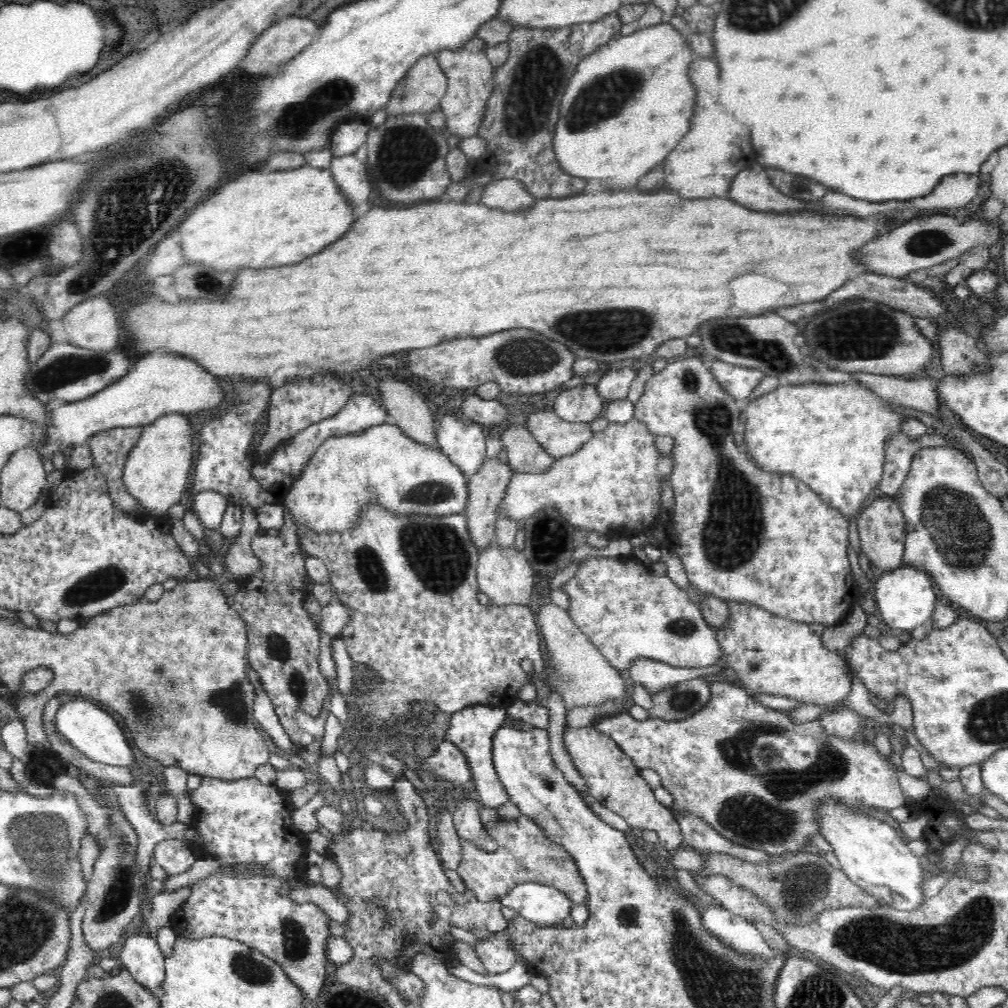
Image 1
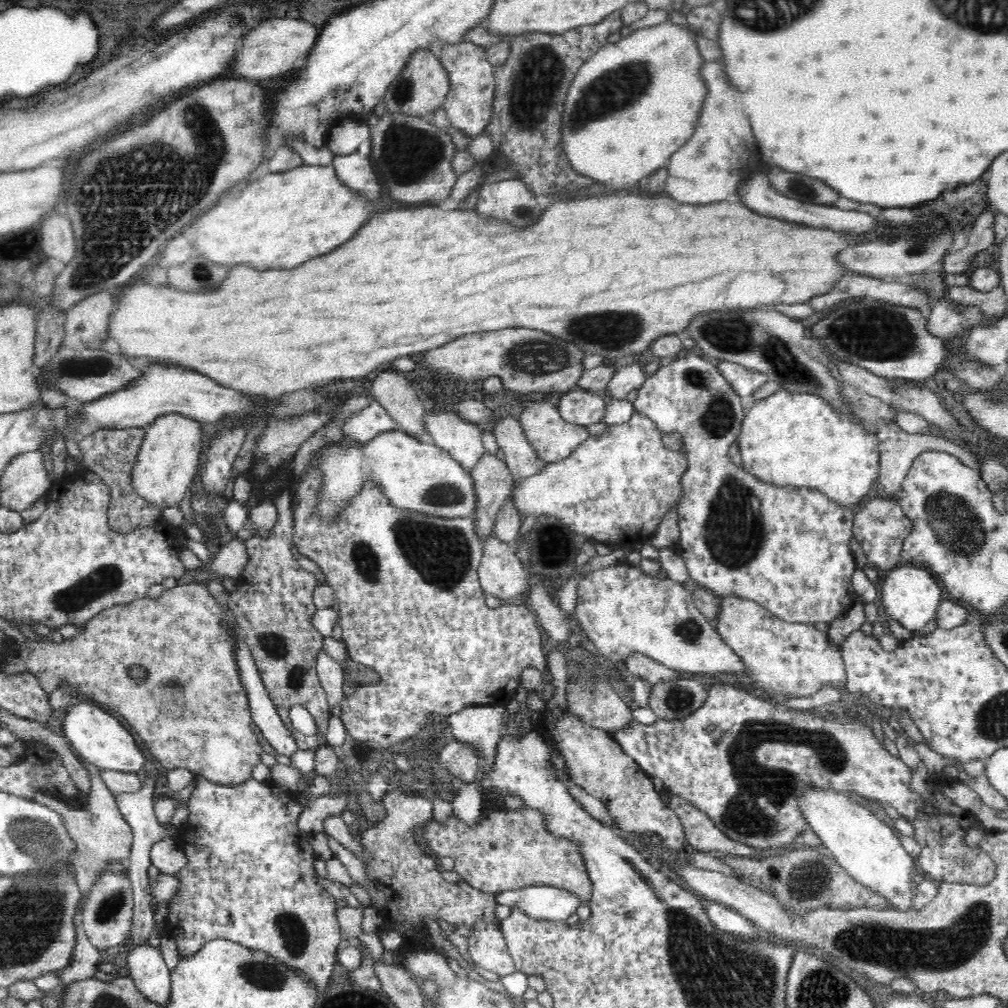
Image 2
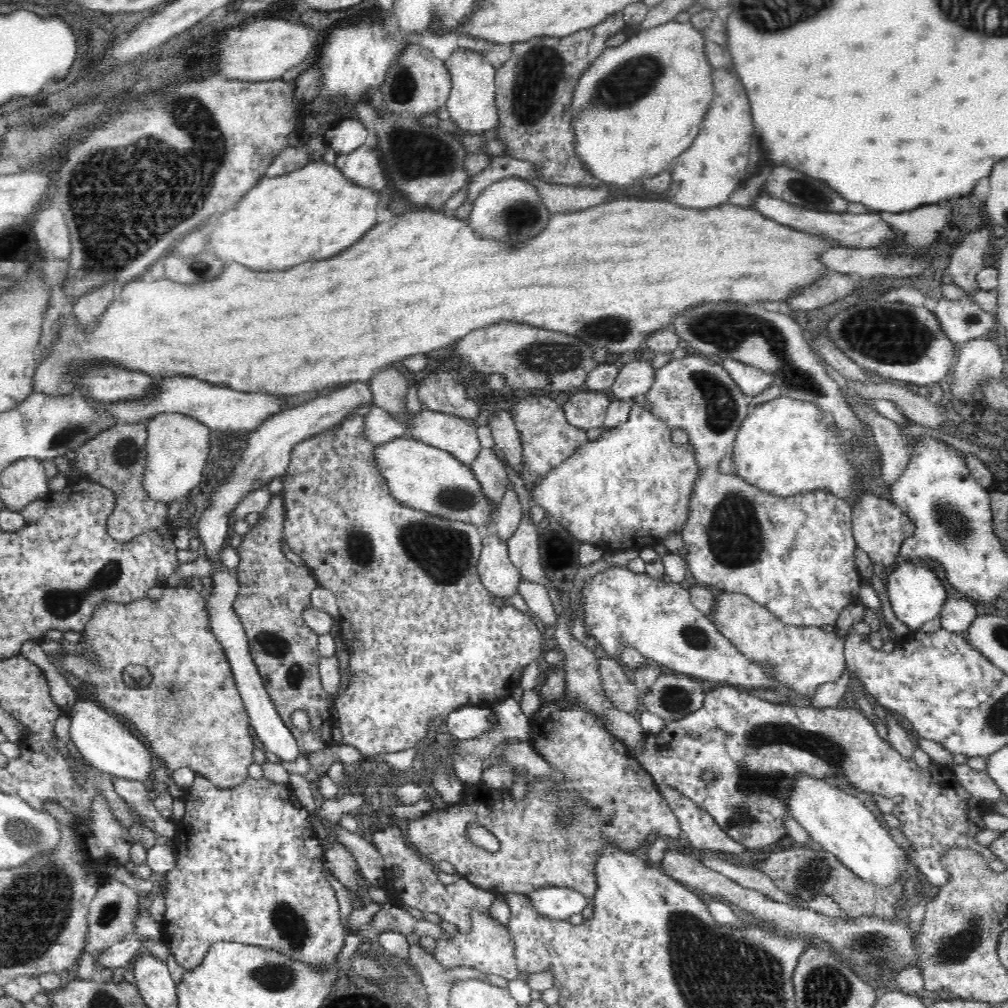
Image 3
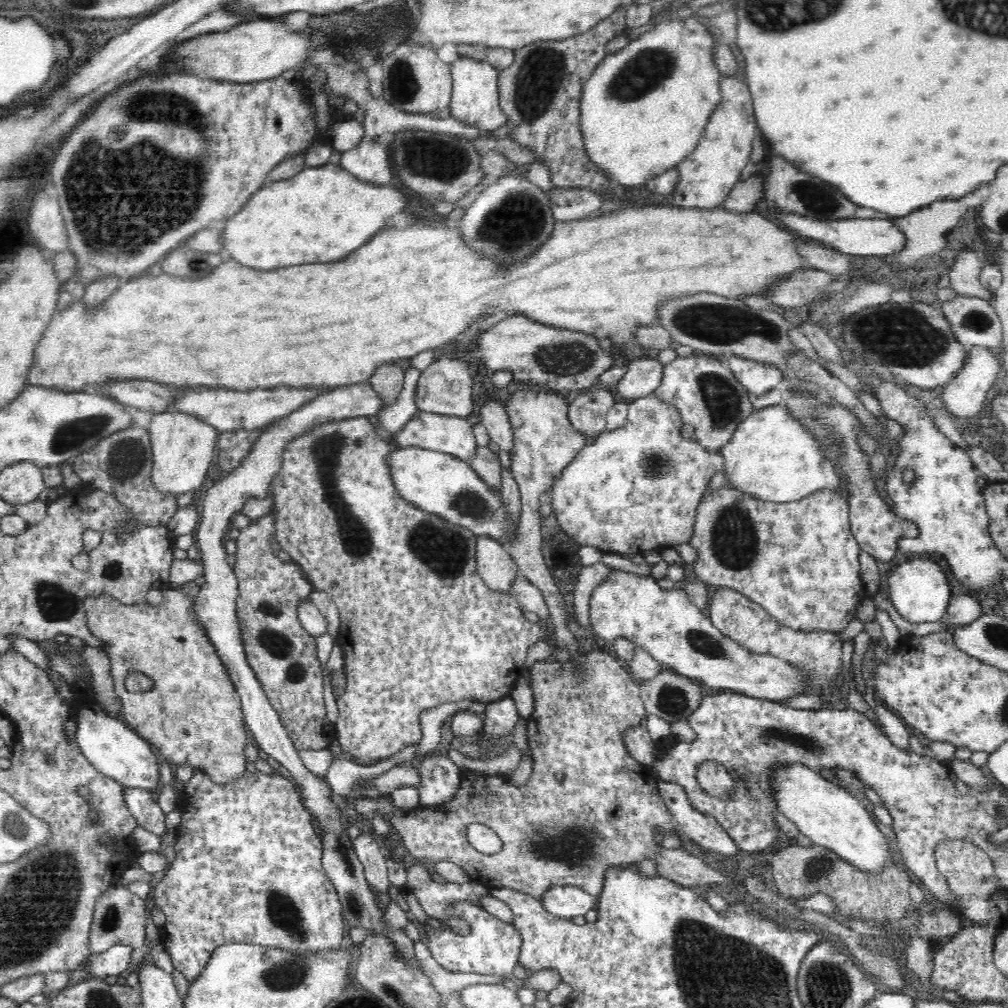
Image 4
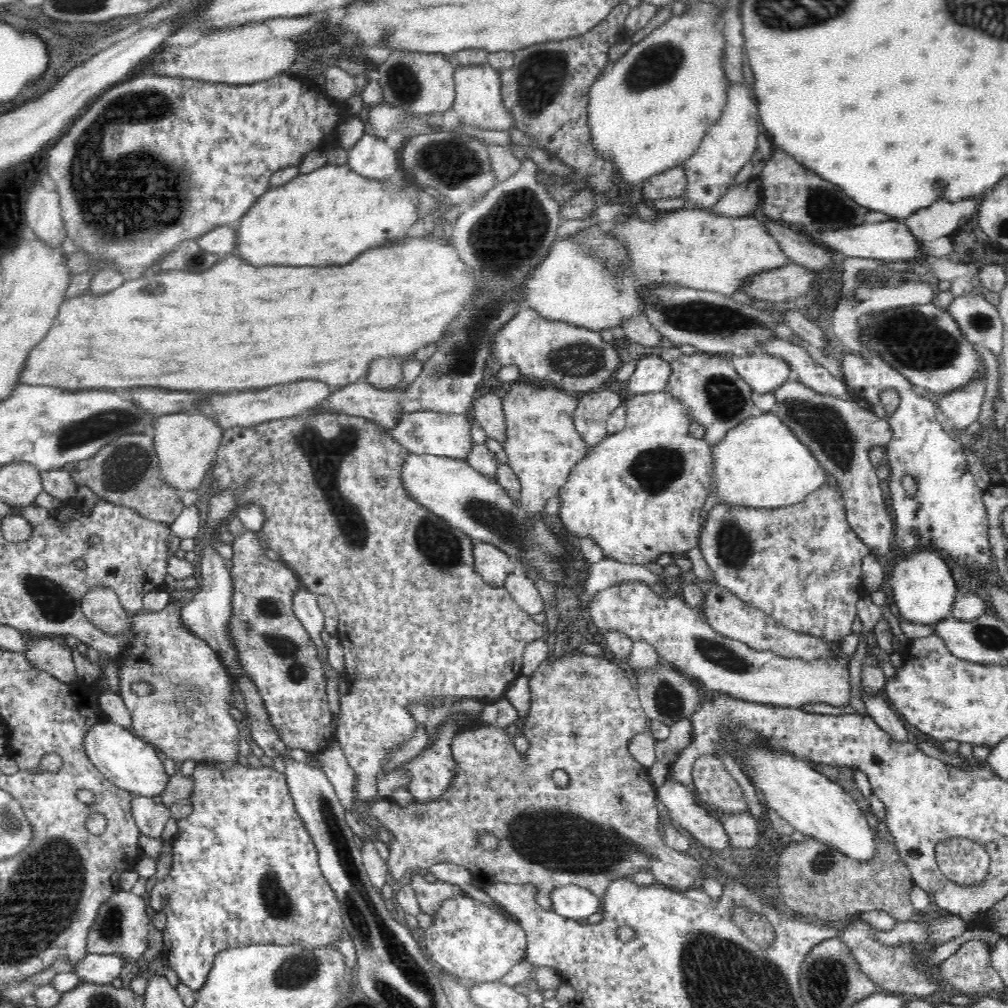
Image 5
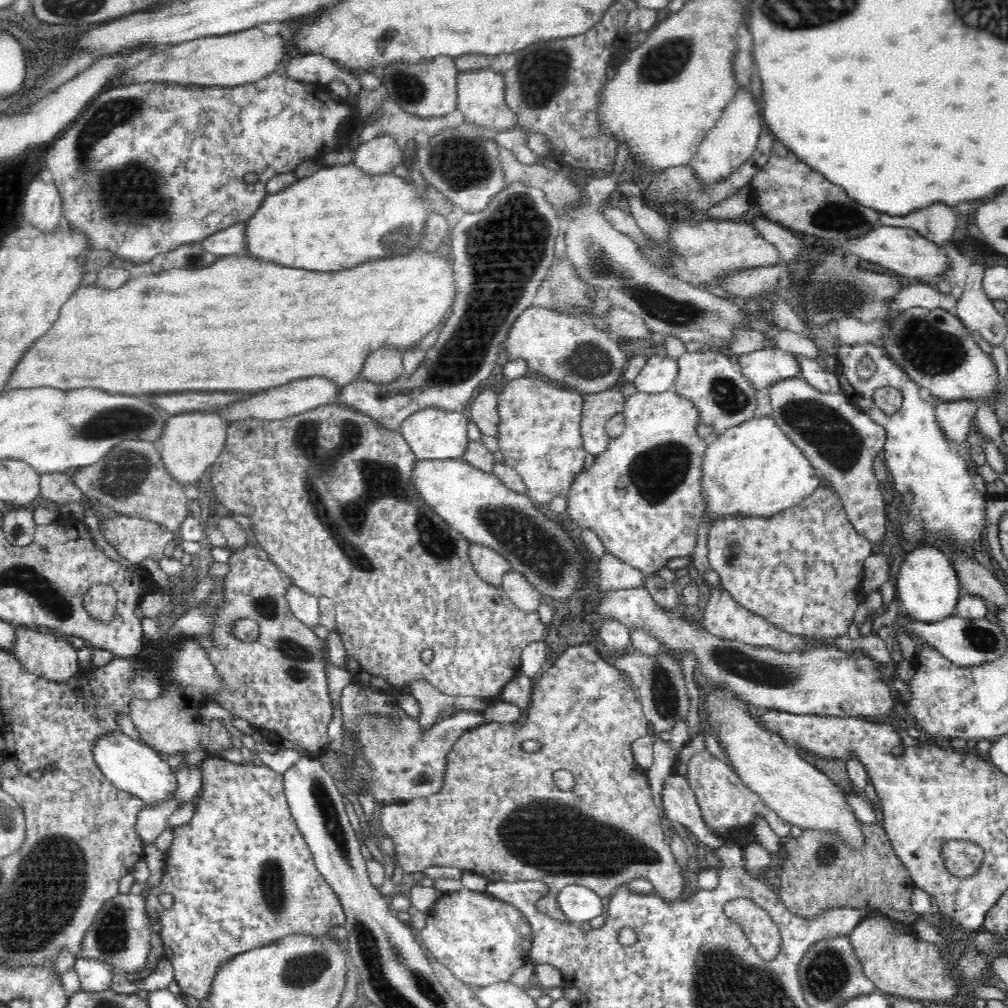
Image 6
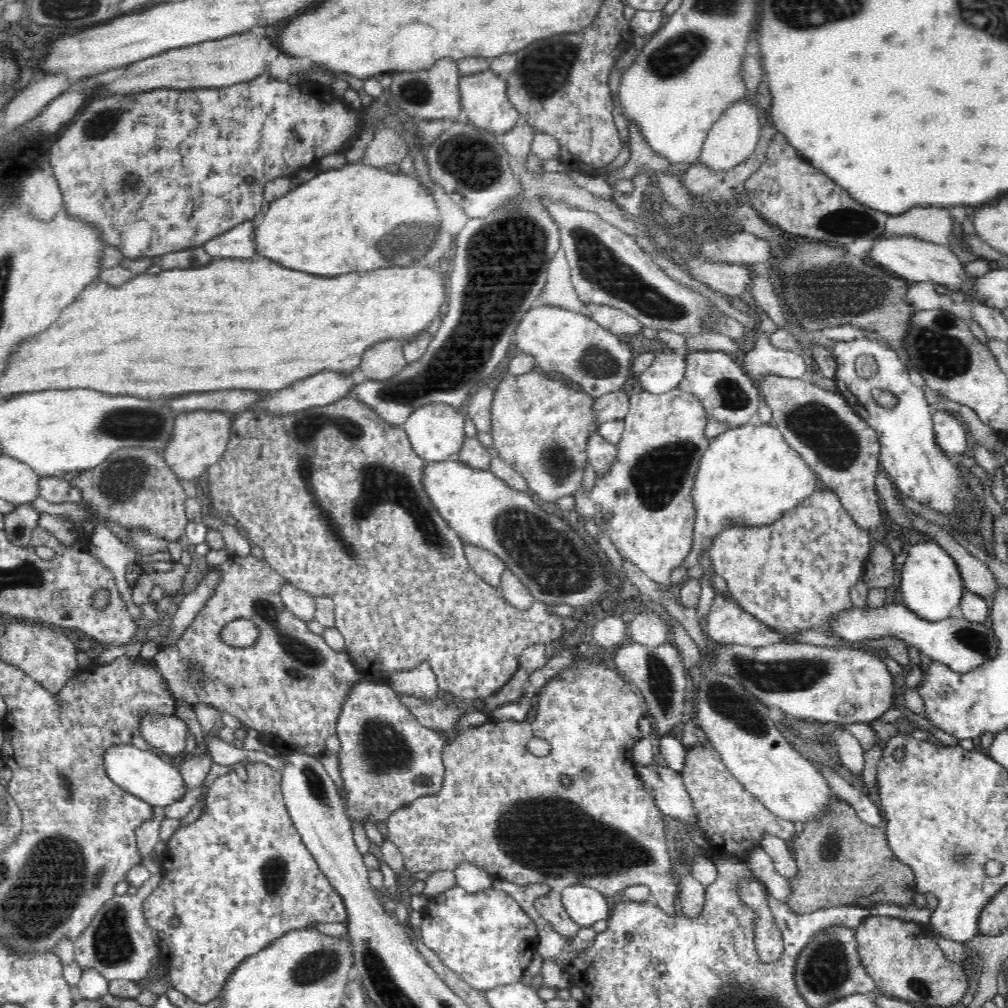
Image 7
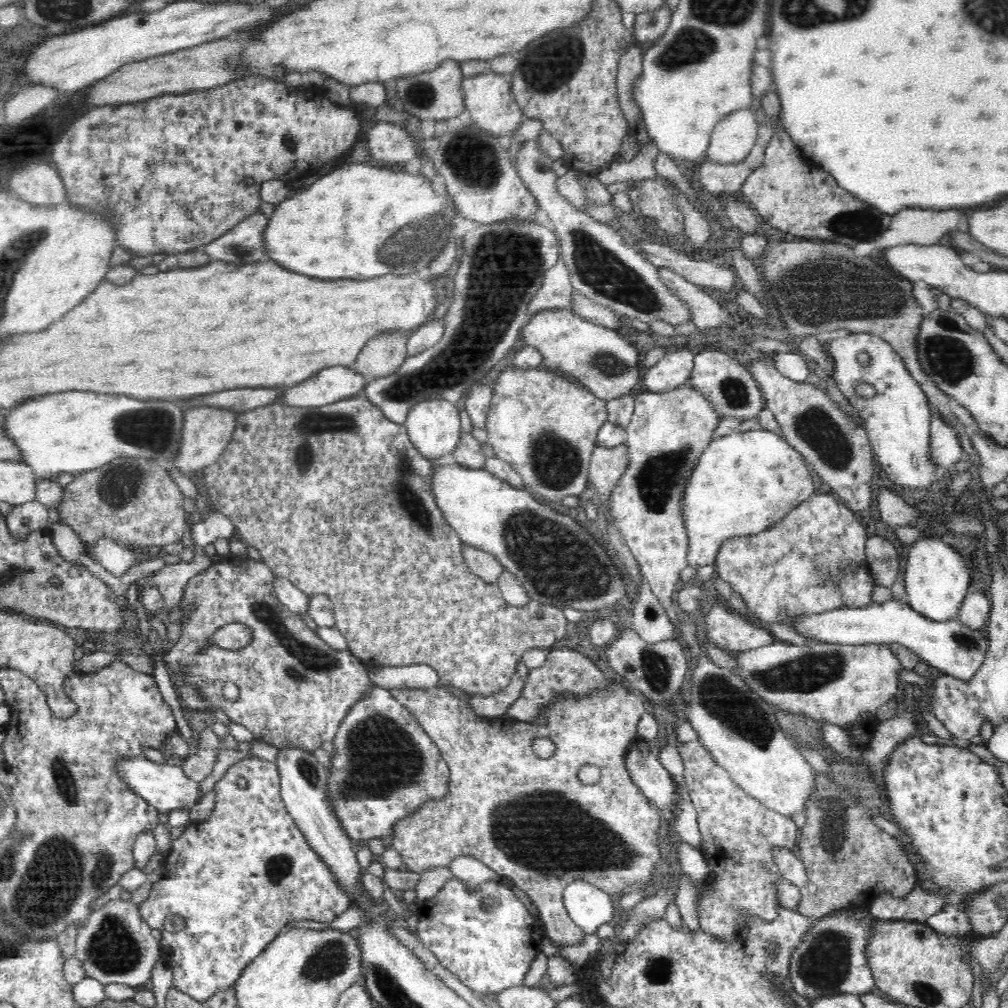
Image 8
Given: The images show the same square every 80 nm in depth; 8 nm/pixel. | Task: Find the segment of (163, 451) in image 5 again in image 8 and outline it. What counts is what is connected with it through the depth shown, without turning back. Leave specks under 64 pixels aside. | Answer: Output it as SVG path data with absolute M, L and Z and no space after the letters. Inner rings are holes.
M198 406L188 409L186 414L183 414L182 441L180 441L179 453L176 453L172 460L173 465L182 474L190 477L194 472L216 462L232 440L238 414L227 407L218 406Z

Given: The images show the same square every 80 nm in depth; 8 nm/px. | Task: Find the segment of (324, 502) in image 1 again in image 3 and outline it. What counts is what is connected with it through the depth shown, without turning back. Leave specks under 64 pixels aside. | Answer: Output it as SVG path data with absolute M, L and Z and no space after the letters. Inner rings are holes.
M406 435L377 446L374 461L387 479L388 490L398 502L451 521L476 525L476 528L487 526L492 530L496 522L496 507L483 493L482 485L469 465L445 450Z

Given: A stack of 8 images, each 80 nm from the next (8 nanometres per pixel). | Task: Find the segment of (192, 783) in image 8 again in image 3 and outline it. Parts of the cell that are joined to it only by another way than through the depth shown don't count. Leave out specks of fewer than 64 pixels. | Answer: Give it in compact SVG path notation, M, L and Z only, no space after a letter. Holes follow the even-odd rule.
M78 700L70 709L70 738L83 758L101 772L123 780L146 780L152 764L148 748L134 736L118 718L110 716L102 706L93 701Z

